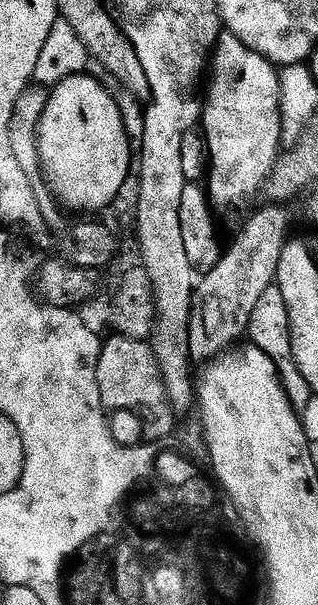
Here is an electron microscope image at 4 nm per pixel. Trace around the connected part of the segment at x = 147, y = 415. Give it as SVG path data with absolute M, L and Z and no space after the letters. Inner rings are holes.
M111 334L99 345L99 357L95 367L99 401L104 409L123 410L135 416L137 428L150 437L162 436L177 427L177 414L165 394L165 382L161 382L161 370L147 340Z

